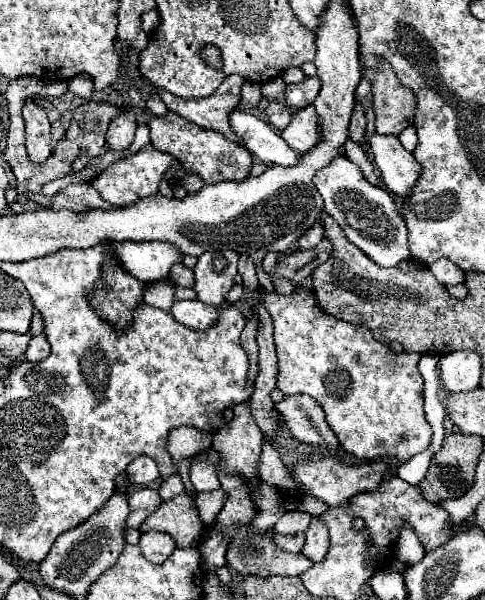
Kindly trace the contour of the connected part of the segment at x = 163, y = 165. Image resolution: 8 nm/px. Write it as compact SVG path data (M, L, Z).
M147 144L139 152L113 162L103 174L99 174L93 180L93 186L95 186L95 190L107 202L117 204L117 206L129 206L131 202L139 202L139 198L145 198L145 196L155 194L159 190L161 180L165 178L165 174L169 172L169 168L175 166L175 164L179 164L179 162L171 154L161 154L159 150L153 150L153 146Z

